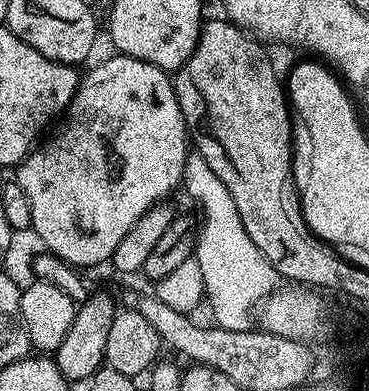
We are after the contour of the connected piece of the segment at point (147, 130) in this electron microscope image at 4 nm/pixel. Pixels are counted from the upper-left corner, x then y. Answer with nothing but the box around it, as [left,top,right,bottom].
[17,53,189,269]

